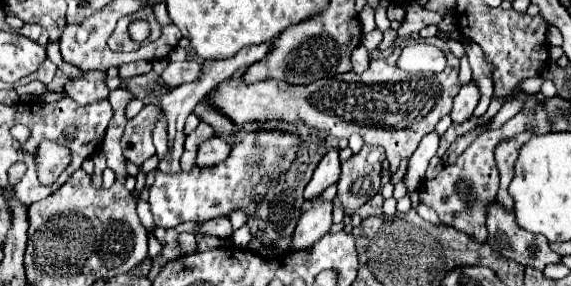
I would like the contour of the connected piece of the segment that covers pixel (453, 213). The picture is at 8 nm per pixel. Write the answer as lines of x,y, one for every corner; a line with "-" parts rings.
541,103
537,105
537,109
533,113
521,111
513,119
505,121
501,129
481,133
457,157
457,161
453,165
445,165
443,171
435,179
423,181
423,189
419,189
421,201
427,203
439,215
443,225
451,225
451,227
475,237
479,243
483,243
487,239
487,229
485,229
487,205
495,201
495,195
497,195
497,189
499,189
499,171
497,171
495,159
493,159
495,147
501,141
511,139
511,137
515,137
517,133
523,133
523,131
535,131
535,133
551,131
551,121
547,121
547,113
543,113

